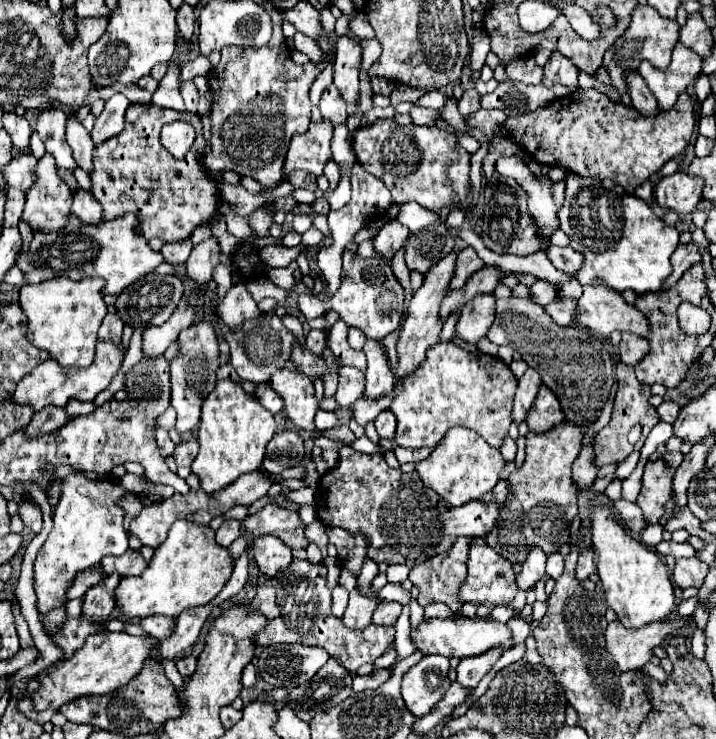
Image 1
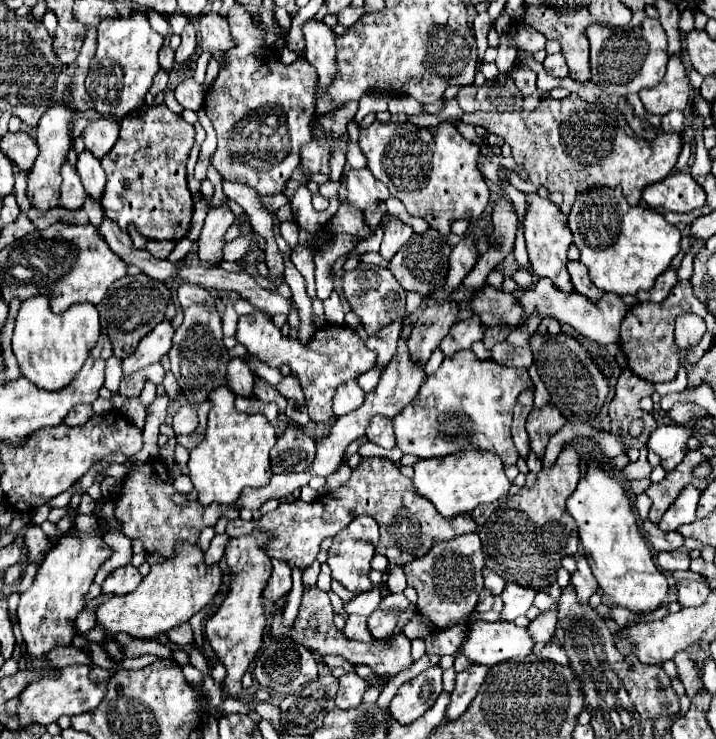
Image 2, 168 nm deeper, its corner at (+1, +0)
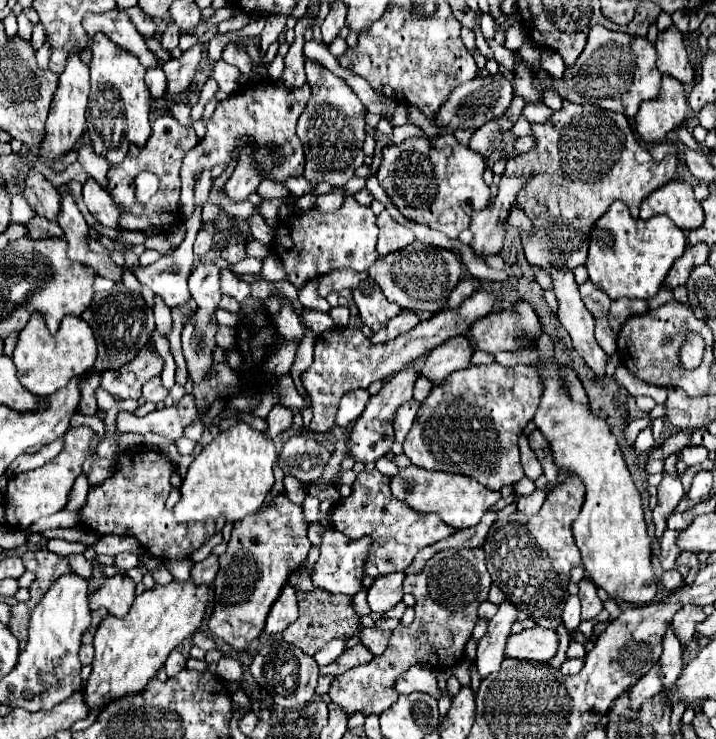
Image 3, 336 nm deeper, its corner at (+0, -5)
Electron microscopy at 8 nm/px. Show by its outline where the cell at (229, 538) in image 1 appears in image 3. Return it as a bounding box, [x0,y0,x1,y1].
[190,553,218,585]

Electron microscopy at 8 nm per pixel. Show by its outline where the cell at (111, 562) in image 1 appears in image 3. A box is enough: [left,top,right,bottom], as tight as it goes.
[90,575,136,617]

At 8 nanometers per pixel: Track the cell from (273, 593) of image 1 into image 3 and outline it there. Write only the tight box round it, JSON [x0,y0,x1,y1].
[394,667,440,699]

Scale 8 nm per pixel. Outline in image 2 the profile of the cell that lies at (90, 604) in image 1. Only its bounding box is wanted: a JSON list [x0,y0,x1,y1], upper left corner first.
[75,600,95,636]

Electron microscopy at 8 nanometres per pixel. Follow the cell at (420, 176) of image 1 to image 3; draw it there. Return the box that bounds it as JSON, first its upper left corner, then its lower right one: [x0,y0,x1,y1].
[376,135,490,239]

